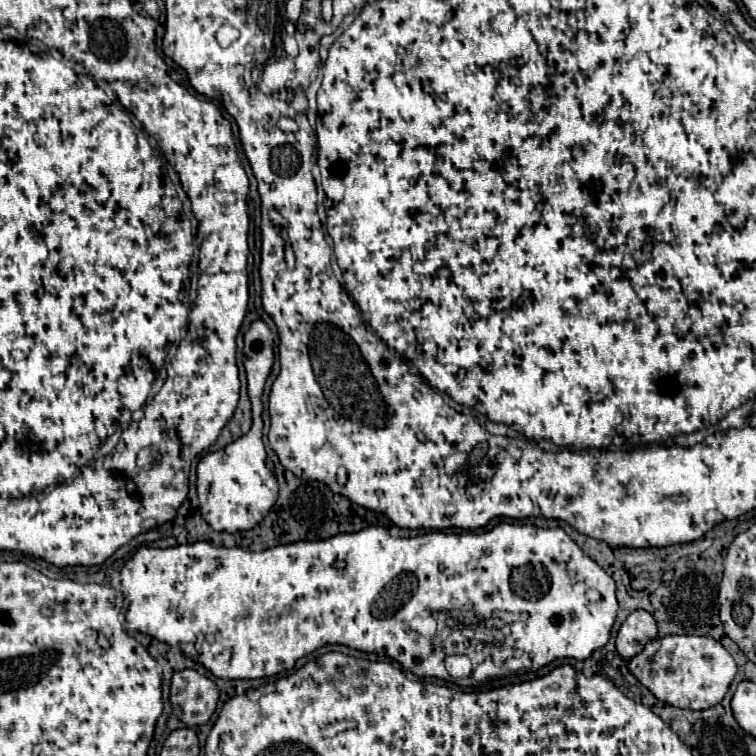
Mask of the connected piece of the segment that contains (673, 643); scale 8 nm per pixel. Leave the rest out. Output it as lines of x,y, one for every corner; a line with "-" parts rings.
669,635
663,639
649,641
645,645
645,651
629,661
629,671
647,689
651,689
651,693
657,699
673,707
701,711
717,705
725,697
737,673
737,665
733,657
727,653
727,649
713,637

